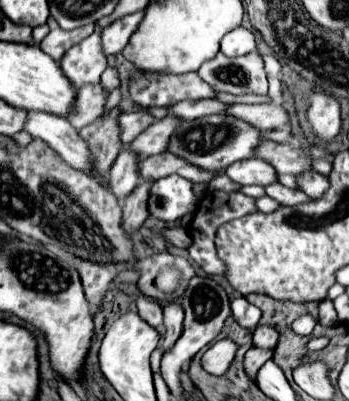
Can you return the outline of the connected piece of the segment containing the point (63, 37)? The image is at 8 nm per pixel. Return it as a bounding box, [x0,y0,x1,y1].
[40,16,94,60]

